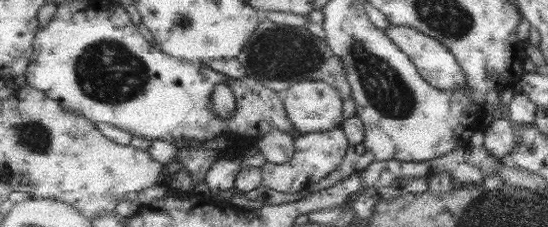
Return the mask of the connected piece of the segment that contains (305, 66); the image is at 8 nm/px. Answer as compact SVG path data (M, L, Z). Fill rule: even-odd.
M262 20L260 28L250 39L250 45L246 45L245 51L246 53L243 52L238 60L246 67L247 74L257 77L263 85L271 89L278 86L279 90L284 93L296 82L324 81L332 85L344 100L353 97L353 86L350 84L343 60L334 54L329 47L328 40L316 37L307 28L286 27L274 21ZM278 39L282 39L282 47Z

